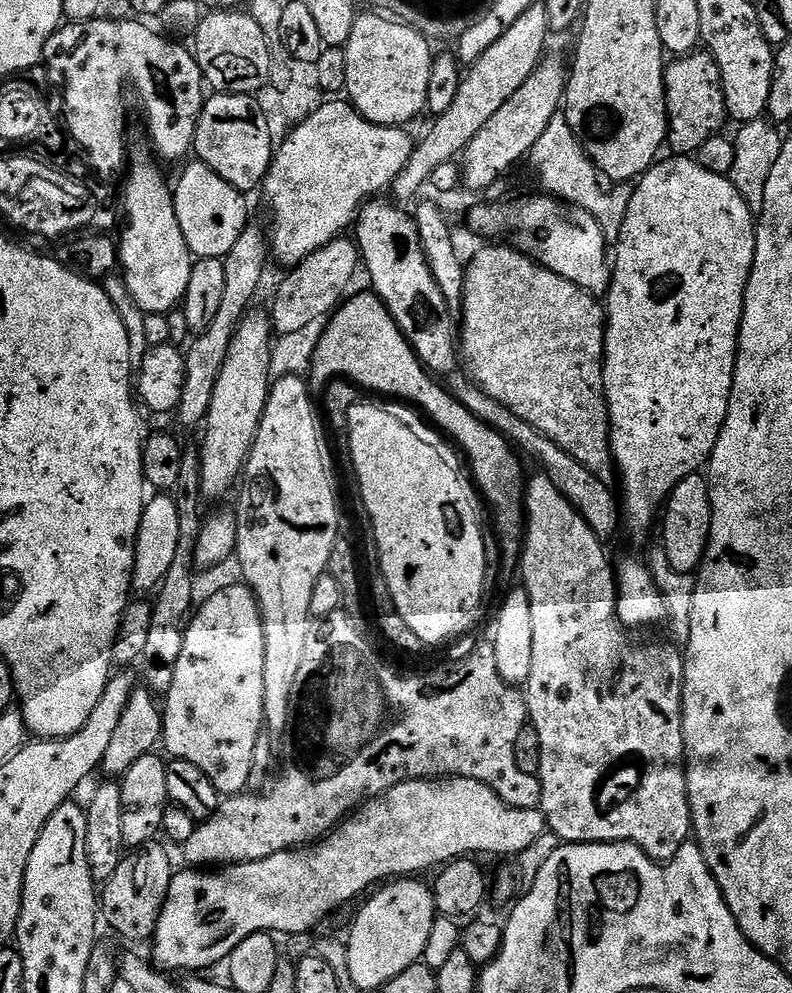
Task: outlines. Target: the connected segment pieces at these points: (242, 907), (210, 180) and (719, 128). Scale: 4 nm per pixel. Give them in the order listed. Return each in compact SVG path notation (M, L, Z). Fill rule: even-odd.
M459 778L408 780L360 805L323 840L311 846L270 854L270 858L254 862L233 864L220 871L177 871L157 920L155 935L150 940L151 959L157 969L168 974L200 974L203 968L223 965L228 955L254 934L285 932L286 937L293 938L300 933L311 933L312 927L326 919L339 904L350 903L359 892L367 893L381 882L408 878L435 864L444 866L453 860L471 857L474 854L471 852L516 858L545 832L544 814L539 808L509 808L484 784Z
M199 162L187 164L183 165L183 167L185 166L184 173L177 178L176 184L174 180L172 193L172 201L178 214L178 226L182 226L182 238L186 238L186 246L192 251L193 257L201 260L219 260L228 253L230 246L234 246L234 242L238 242L242 230L247 228L250 223L248 204L244 201L247 199L245 193L230 186L230 182L226 182L226 178L214 174L214 170L210 170L210 166Z
M707 50L677 56L665 67L664 101L668 103L666 144L669 149L673 148L673 153L691 157L711 136L719 136L725 131L726 113L720 71Z

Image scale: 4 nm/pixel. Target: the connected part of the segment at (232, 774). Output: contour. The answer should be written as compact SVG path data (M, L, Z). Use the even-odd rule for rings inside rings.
M237 582L229 588L224 588L221 592L216 592L204 605L195 609L191 617L188 629L182 642L182 654L178 658L178 666L174 670L174 682L170 686L168 695L163 697L162 711L164 714L164 735L162 737L163 747L168 747L169 757L185 760L194 765L195 768L208 779L217 793L225 797L235 796L243 793L248 784L248 779L252 776L252 763L256 760L256 743L260 740L262 725L264 722L264 693L260 686L260 666L264 663L264 621L260 605L256 602L256 596L252 589L243 583Z

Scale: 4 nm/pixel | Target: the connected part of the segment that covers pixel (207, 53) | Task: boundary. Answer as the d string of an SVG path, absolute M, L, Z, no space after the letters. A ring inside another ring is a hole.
M212 10L200 20L194 33L194 55L205 81L217 93L246 96L267 85L270 53L262 29L252 15L242 10Z

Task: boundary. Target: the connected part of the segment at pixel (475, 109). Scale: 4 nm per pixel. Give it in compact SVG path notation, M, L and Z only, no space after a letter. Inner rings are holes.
M538 2L526 10L525 14L506 30L506 34L498 38L498 41L486 50L486 54L482 54L482 58L478 58L478 62L470 65L460 77L458 94L450 108L432 120L432 129L413 147L410 162L406 162L402 174L398 174L398 178L392 183L391 195L418 195L420 187L424 188L429 183L438 166L453 163L463 153L474 134L478 134L478 130L482 130L486 122L490 122L490 118L509 101L510 95L536 71L537 65L543 59L542 52L549 34L545 6Z

